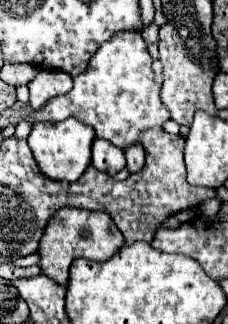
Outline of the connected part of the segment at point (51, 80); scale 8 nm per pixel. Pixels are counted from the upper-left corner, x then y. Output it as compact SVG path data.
M41 68L37 76L28 84L30 106L34 110L43 107L43 104L53 98L67 94L71 90L71 76L61 70L45 70Z

